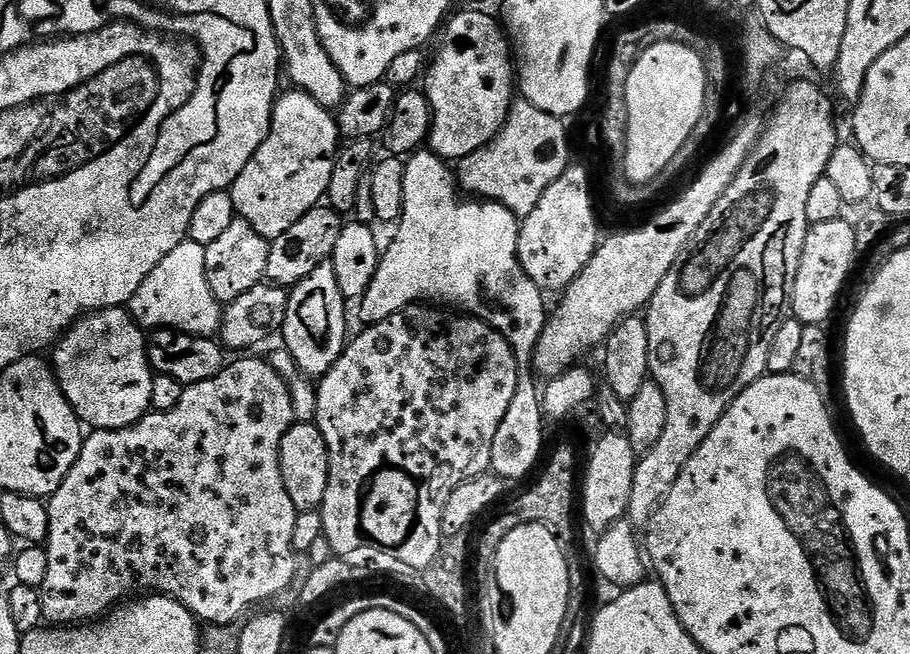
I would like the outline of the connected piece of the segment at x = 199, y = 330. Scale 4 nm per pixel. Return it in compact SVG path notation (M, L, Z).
M185 238L181 244L174 246L154 270L134 290L134 298L126 305L127 311L132 311L131 319L145 330L155 330L158 328L173 328L176 332L185 332L191 336L215 337L220 330L220 320L222 305L218 298L214 298L214 292L210 290L210 284L206 282L206 247L205 245Z

